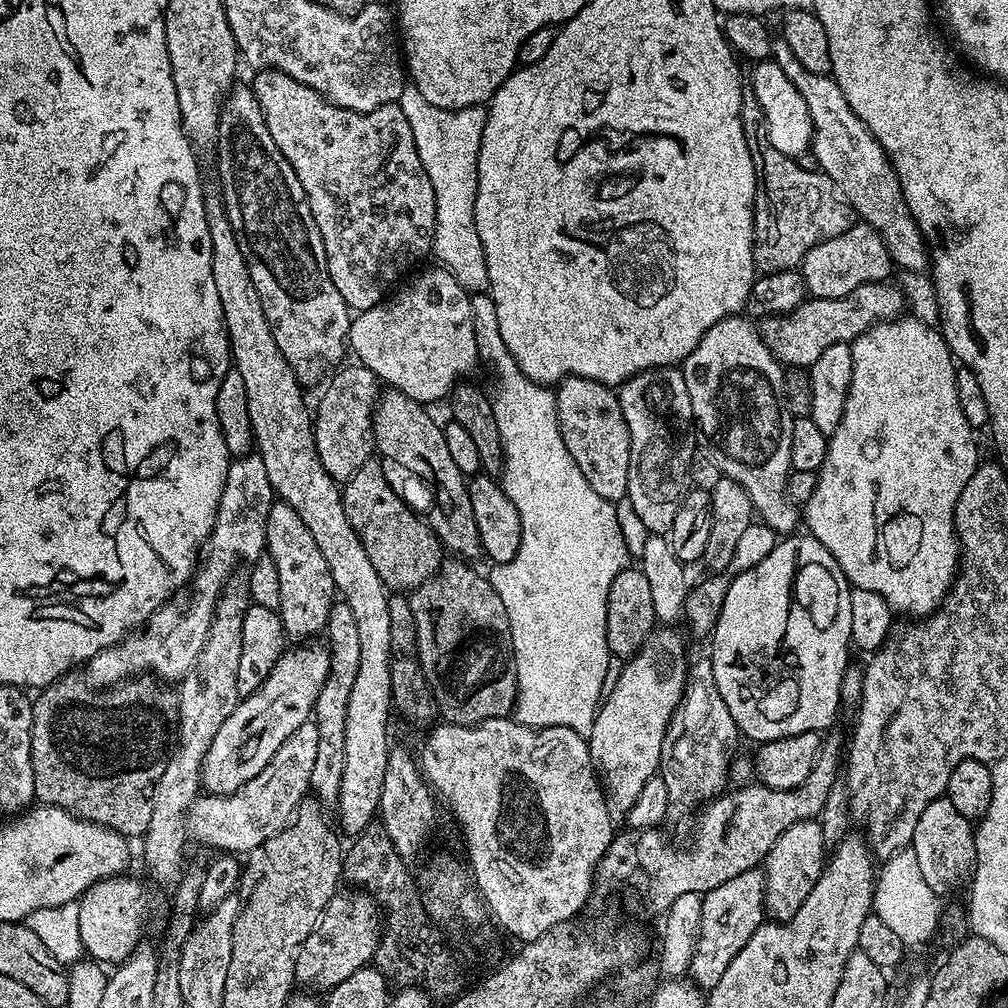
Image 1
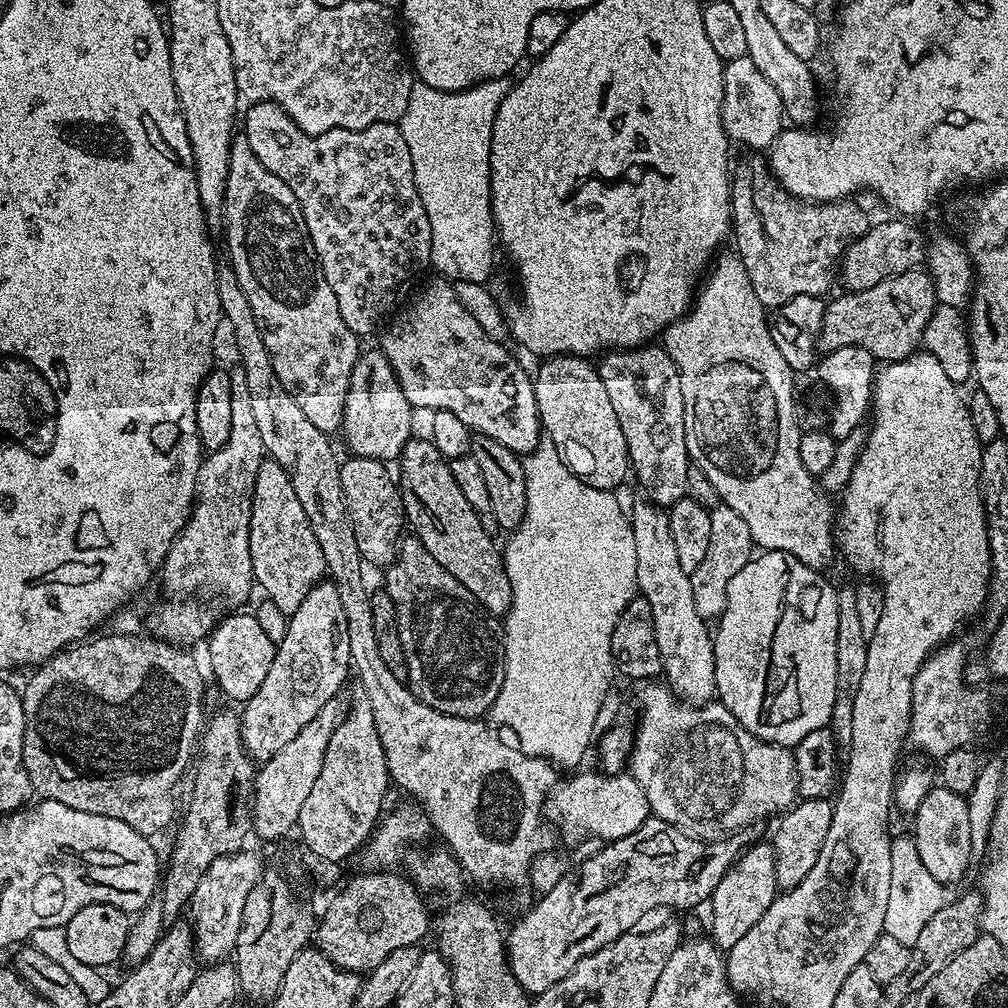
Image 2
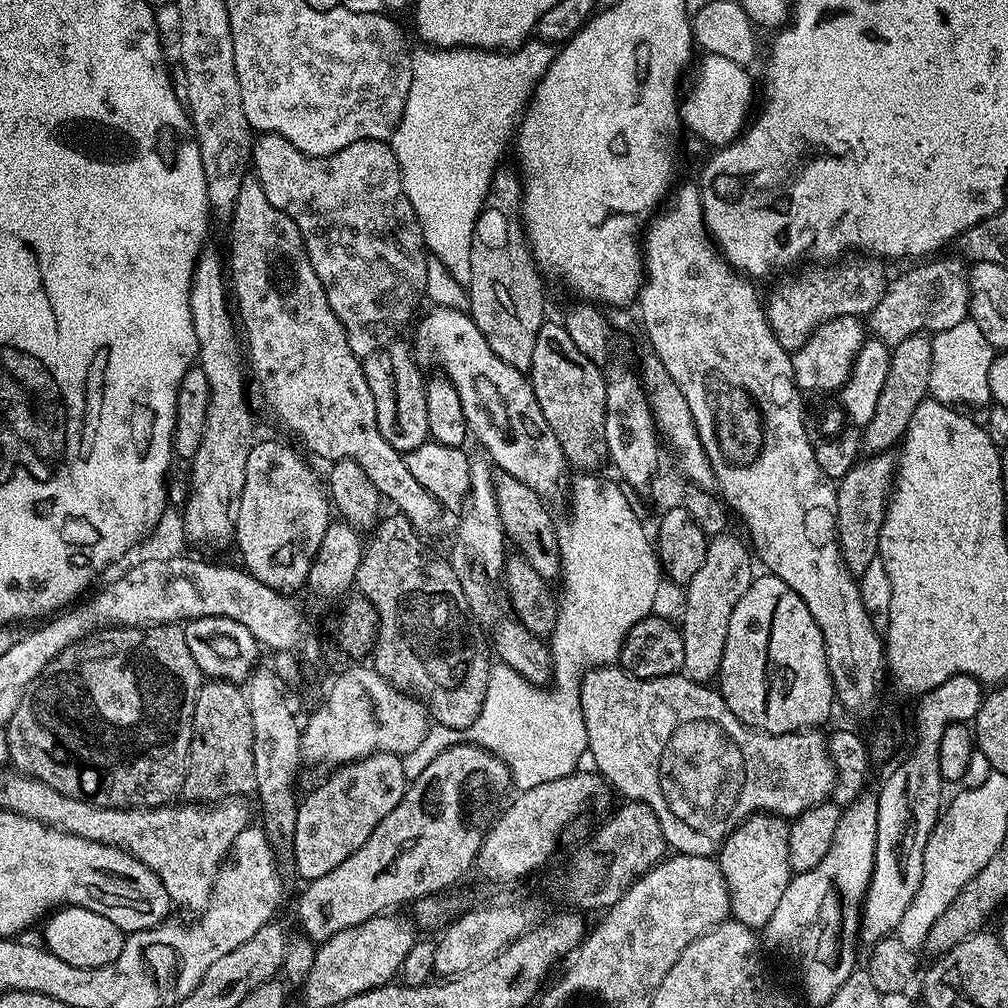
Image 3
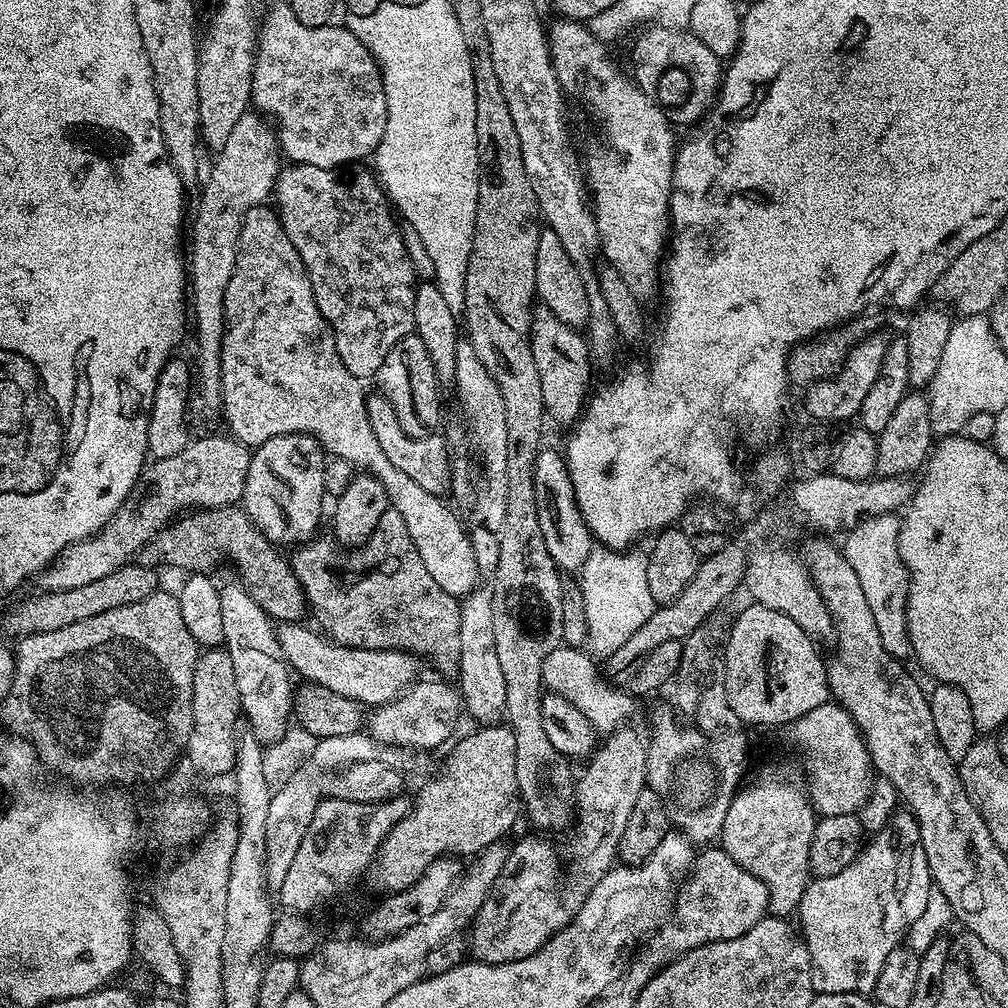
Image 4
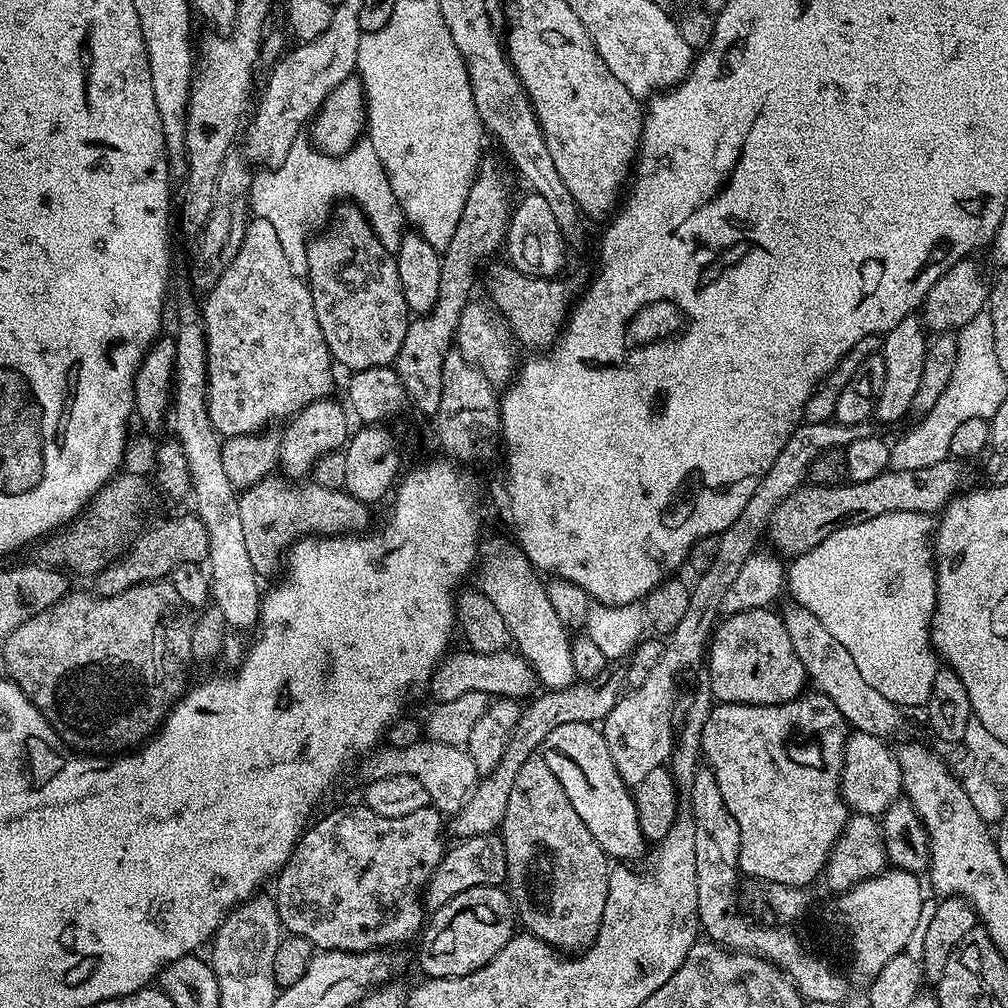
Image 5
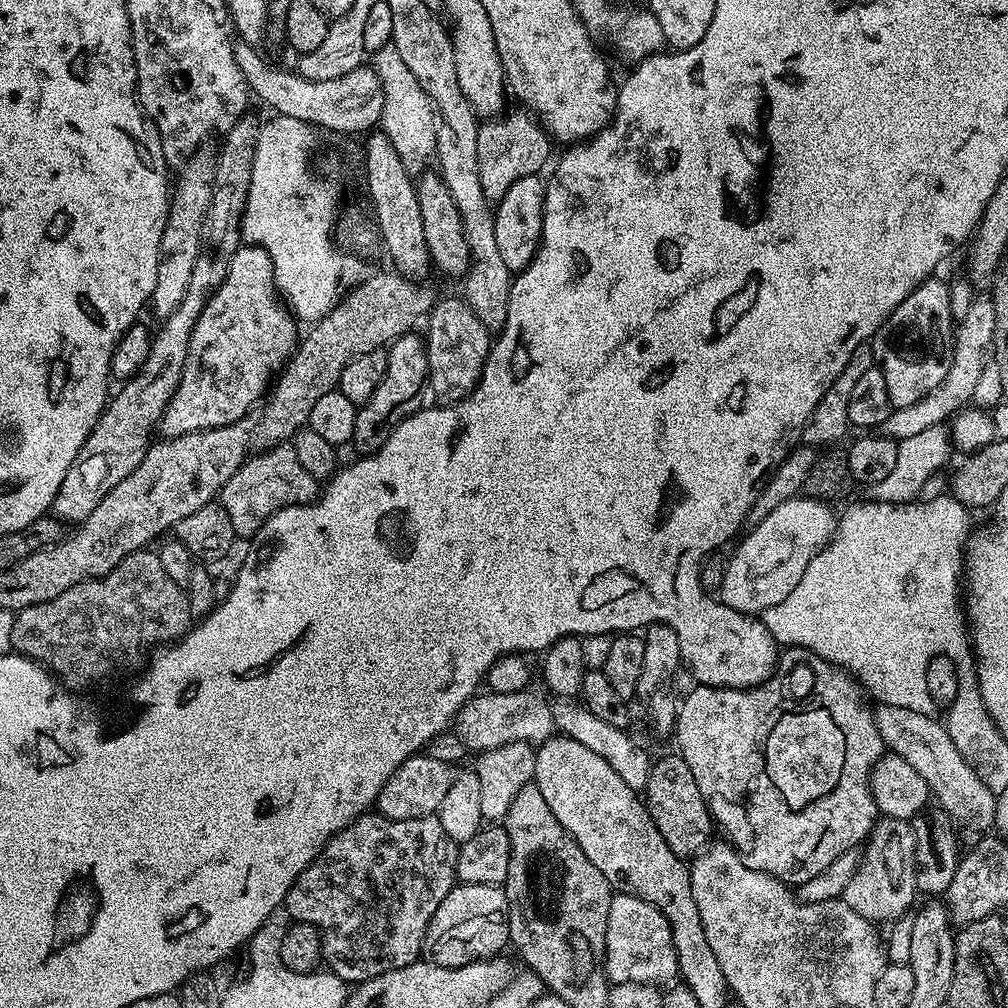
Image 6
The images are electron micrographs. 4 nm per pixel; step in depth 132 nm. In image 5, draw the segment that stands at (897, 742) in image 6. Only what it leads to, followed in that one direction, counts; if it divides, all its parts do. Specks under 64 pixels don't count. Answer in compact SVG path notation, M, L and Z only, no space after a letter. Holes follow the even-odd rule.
M791 606L782 612L786 626L786 634L790 634L790 646L794 646L794 654L798 654L798 662L802 662L804 675L809 681L816 683L815 691L821 696L830 698L834 706L842 714L844 721L855 731L874 734L881 738L889 738L904 724L905 714L902 708L878 694L874 686L868 685L862 678L858 666L854 666L854 658L850 658L846 646L842 646L822 626L822 622L810 610L799 606Z

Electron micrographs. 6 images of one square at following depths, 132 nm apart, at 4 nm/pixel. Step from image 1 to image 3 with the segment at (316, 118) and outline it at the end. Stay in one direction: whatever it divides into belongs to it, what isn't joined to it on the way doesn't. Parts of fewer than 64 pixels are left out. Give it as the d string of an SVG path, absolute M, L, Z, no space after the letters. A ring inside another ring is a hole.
M273 132L255 137L252 163L255 179L260 181L266 198L278 206L298 226L310 266L326 290L330 310L346 330L350 350L361 358L387 348L408 324L416 303L424 296L426 266L430 253L424 247L422 226L406 198L398 158L391 143L382 140L359 140L329 156L311 156Z

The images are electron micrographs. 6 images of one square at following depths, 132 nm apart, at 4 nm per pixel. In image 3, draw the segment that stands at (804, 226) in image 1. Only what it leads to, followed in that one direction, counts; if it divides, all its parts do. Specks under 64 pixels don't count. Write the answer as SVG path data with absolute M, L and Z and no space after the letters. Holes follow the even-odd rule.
M867 259L849 260L852 260L849 264L840 262L835 266L817 267L820 269L808 276L809 284L776 284L772 293L766 296L768 325L774 338L778 338L778 342L788 353L802 347L812 336L814 329L827 320L843 316L866 318L871 315L874 306L882 302L882 294L888 289L889 281L872 273L868 269Z

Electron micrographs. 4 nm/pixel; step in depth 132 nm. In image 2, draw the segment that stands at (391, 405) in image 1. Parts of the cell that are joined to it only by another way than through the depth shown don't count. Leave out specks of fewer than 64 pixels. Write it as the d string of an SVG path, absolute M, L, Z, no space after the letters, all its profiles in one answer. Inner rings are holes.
M413 438L406 442L398 461L399 479L402 488L424 507L424 512L432 520L420 520L414 529L416 539L430 550L430 555L458 578L470 594L493 617L500 618L512 605L510 578L506 574L506 566L501 549L496 548L493 533L487 532L470 502L466 502L466 494L462 494L462 486L452 473L450 461L432 444L431 439Z

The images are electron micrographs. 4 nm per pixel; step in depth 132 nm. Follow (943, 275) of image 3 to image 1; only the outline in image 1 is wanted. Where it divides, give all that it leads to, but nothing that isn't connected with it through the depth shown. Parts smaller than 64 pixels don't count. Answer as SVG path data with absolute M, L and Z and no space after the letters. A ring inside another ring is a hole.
M892 282L863 284L862 286L858 286L858 290L854 290L842 298L834 298L833 300L808 298L805 299L803 304L798 305L793 312L772 314L767 317L768 321L762 324L764 345L775 354L776 359L780 361L781 365L789 366L788 364L793 364L796 368L807 370L812 367L814 362L818 362L818 357L822 354L822 350L826 350L827 347L834 346L835 344L851 344L867 328L872 328L882 320L897 319L905 311L905 308L906 301L904 296L900 293L899 287Z

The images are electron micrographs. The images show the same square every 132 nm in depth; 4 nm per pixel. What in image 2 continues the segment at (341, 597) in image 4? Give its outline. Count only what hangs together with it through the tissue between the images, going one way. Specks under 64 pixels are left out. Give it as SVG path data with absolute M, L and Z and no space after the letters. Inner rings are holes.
M408 534L401 539L396 558L391 564L387 565L386 572L388 572L388 577L385 578L383 587L390 594L392 601L396 603L398 634L400 635L400 641L404 644L406 683L412 689L412 693L422 702L426 702L426 706L434 706L434 710L438 710L443 716L457 716L467 720L487 717L492 711L493 702L498 698L498 694L502 690L502 682L504 681L504 642L501 629L498 627L492 613L487 612L478 603L474 598L474 594L470 594L470 590L466 590L466 586L462 586L462 582L458 582L458 578L454 578L454 574L450 574L450 570L445 570L430 555L430 550L426 550L426 546L422 546L422 542L416 539L415 535Z

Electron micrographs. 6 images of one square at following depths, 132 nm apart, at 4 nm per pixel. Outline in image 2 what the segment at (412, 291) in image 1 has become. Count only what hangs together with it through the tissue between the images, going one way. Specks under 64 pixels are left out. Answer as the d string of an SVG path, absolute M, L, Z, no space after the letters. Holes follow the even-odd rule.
M436 278L433 284L426 285L409 302L408 309L394 320L383 329L384 337L378 348L390 362L402 386L402 394L406 394L413 409L450 410L466 422L473 433L494 438L494 442L502 442L506 450L517 454L531 454L540 445L542 429L533 377L507 352L505 345L494 342L494 338L474 322L474 314L462 306L455 287L447 279Z

